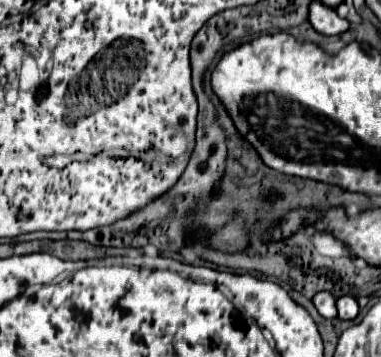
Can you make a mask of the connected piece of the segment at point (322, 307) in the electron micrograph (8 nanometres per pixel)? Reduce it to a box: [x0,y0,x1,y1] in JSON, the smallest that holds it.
[313,291,337,319]

